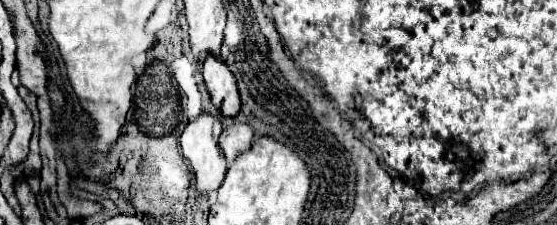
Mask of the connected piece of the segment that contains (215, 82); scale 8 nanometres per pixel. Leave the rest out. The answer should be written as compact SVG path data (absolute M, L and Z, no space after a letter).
M209 55L207 61L203 63L203 81L211 101L219 107L221 115L237 117L241 109L241 99L239 99L235 77L227 69L227 65L217 57Z

